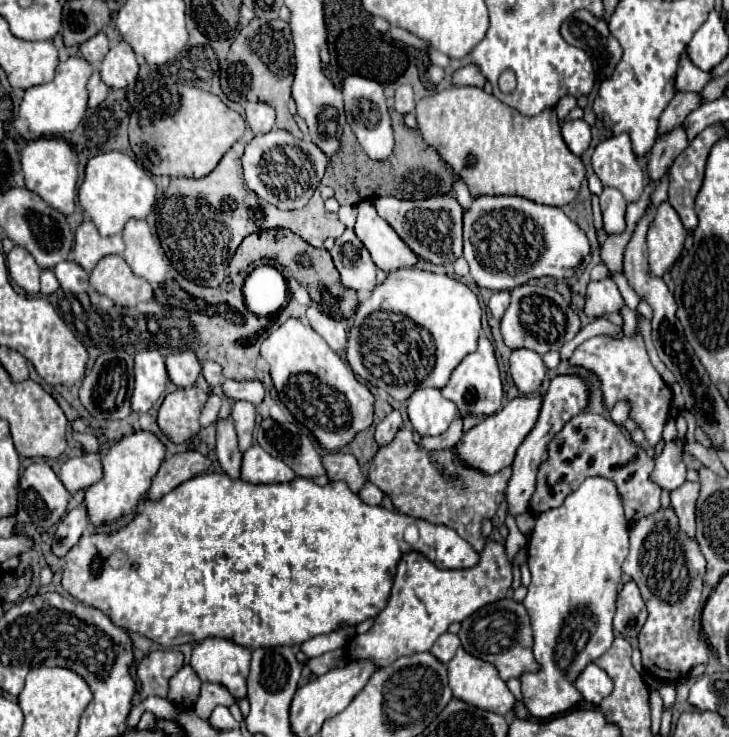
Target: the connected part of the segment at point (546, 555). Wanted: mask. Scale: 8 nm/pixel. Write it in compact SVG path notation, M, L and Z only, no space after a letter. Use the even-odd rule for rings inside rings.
M600 476L588 478L576 492L572 492L564 500L560 508L546 510L536 518L532 540L528 546L528 568L532 574L532 582L528 586L528 594L522 604L524 608L528 608L532 620L532 634L534 634L532 654L540 664L540 670L524 672L524 676L520 676L524 704L534 718L546 720L562 712L568 712L582 702L582 694L576 690L574 682L588 664L596 662L612 646L614 640L612 616L616 610L616 594L622 576L620 568L626 556L628 556L628 522L624 518L622 500L612 480Z

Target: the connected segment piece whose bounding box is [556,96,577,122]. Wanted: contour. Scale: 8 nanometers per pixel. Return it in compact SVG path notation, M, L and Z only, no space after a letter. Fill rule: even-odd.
M564 96L564 98L560 98L560 102L556 104L556 114L558 114L558 118L560 118L560 122L564 120L564 116L577 106L577 99L574 96Z

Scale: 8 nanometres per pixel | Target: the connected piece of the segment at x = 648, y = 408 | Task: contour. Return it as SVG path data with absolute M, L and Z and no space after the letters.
M636 330L632 338L610 338L610 336L594 336L586 342L582 342L570 356L572 366L582 366L584 370L596 374L600 380L602 400L606 410L610 412L616 402L628 402L630 406L630 418L638 424L638 428L644 432L648 444L658 444L662 440L662 430L670 414L672 404L672 390L670 386L660 378L660 374L650 364L648 352L644 348L644 338Z

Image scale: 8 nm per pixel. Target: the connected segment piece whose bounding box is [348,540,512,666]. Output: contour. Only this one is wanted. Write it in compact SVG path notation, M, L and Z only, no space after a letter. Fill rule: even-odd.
M494 540L486 542L484 550L480 552L478 564L474 564L472 568L462 568L462 570L440 570L428 558L424 558L420 552L408 552L402 556L402 560L398 564L398 572L394 578L392 596L388 600L388 606L376 616L374 626L366 634L356 636L348 644L348 652L354 652L354 656L352 656L354 660L368 658L380 666L388 666L394 660L398 660L400 656L428 652L432 648L432 644L438 640L438 636L444 634L452 622L462 622L464 618L468 618L472 612L476 612L484 604L502 600L506 596L510 584L512 584L512 562L506 556L504 544L494 542Z

